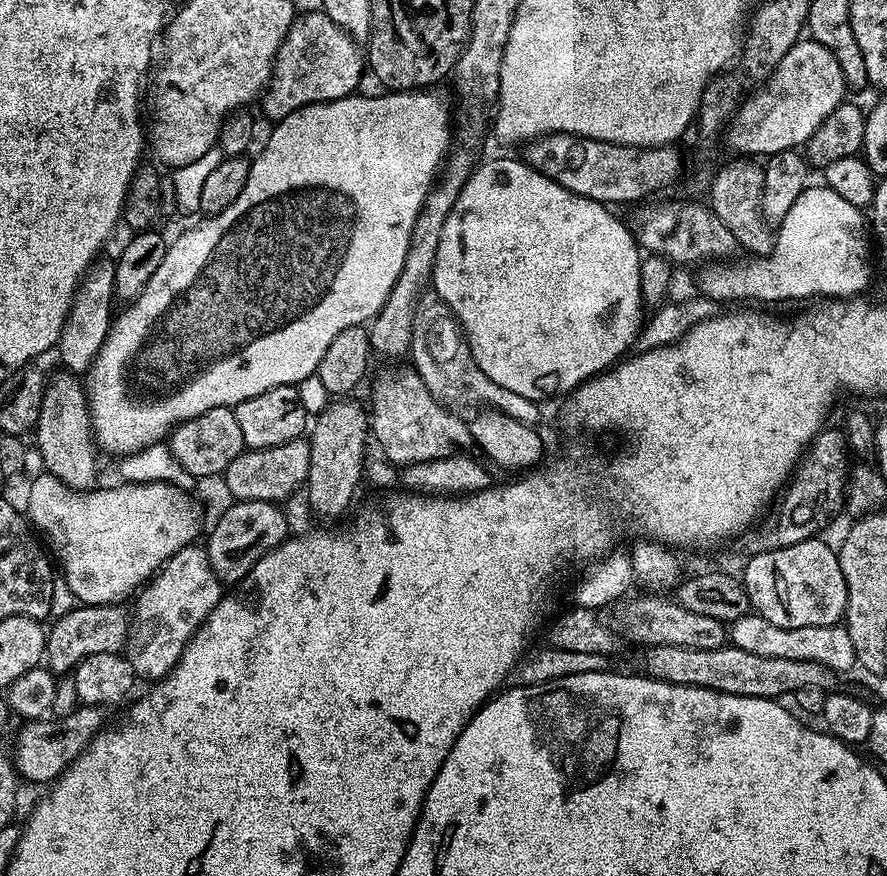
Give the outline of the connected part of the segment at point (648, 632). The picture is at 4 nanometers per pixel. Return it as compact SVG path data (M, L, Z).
M652 594L656 596L640 596L637 600L632 600L629 604L621 603L619 606L613 607L611 609L612 612L612 620L610 619L610 624L613 629L625 632L626 635L629 636L632 640L637 640L640 643L640 646L651 646L653 644L669 644L670 646L686 646L687 648L723 648L726 644L726 624L725 621L719 620L718 618L714 618L710 614L698 614L694 610L686 610L686 606L682 606L681 604L677 604L675 599L668 598L668 600L663 600L662 597L658 596L660 594Z

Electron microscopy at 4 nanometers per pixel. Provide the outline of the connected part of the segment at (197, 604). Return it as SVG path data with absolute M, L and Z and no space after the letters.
M193 542L175 552L135 597L136 609L130 612L126 655L141 681L155 682L168 675L192 635L207 620L214 606L218 606L222 582L210 566L207 547L198 545Z

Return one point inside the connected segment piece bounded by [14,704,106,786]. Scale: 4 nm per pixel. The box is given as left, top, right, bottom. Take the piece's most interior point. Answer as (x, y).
(42, 752)

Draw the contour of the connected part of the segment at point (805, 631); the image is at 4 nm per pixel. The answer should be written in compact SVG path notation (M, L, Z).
M758 614L740 616L730 624L730 644L733 648L750 650L752 654L762 654L770 658L790 658L791 660L809 660L828 668L840 668L843 664L856 664L854 642L850 640L847 627L840 624L826 626L802 626L801 628L783 628L771 624Z

